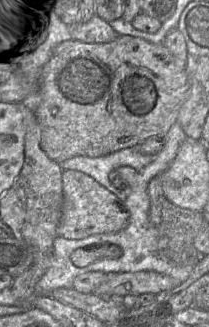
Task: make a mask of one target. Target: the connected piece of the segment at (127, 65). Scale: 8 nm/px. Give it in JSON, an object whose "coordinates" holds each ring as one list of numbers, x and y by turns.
{"coordinates":[[118,35,108,43,64,42,41,74,41,102,35,111,41,148,51,160,61,164,75,156,105,156,150,137,165,135,177,121,187,89,186,62,176,58,163,44,128,35]]}

